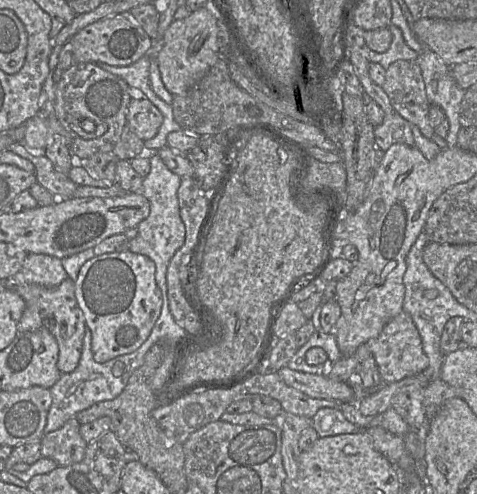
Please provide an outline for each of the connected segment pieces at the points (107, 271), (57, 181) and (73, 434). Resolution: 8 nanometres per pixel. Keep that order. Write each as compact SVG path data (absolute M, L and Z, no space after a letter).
M129 250L94 256L80 268L74 280L75 297L91 331L91 349L97 363L130 354L148 338L162 307L155 271L149 257Z
M32 155L37 182L58 199L73 198L77 185L68 176L57 172L45 155Z
M72 417L65 424L41 439L41 456L54 460L58 466L81 462L85 457L87 442L82 438L80 423Z

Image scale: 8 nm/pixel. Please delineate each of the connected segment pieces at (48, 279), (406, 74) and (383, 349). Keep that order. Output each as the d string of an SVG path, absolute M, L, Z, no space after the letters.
M28 254L19 276L27 283L47 288L56 287L68 278L61 259L45 254Z
M398 60L393 62L385 70L385 81L381 87L386 93L392 108L405 120L417 126L425 138L431 140L434 131L428 117L429 102L421 68L417 61Z
M404 310L392 318L377 337L370 339L367 347L374 355L383 383L398 382L405 377L417 375L429 366L419 332L410 315Z

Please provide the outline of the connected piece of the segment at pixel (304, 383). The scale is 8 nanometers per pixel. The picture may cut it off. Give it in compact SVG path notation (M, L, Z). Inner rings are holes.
M285 366L277 371L290 387L318 399L334 400L339 403L354 401L354 389L345 381L337 381L325 374L310 374L292 370Z

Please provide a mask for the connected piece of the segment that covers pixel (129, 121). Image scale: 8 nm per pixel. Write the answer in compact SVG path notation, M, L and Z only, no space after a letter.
M146 97L132 99L128 105L126 124L141 140L152 139L163 122L163 115L159 109Z

